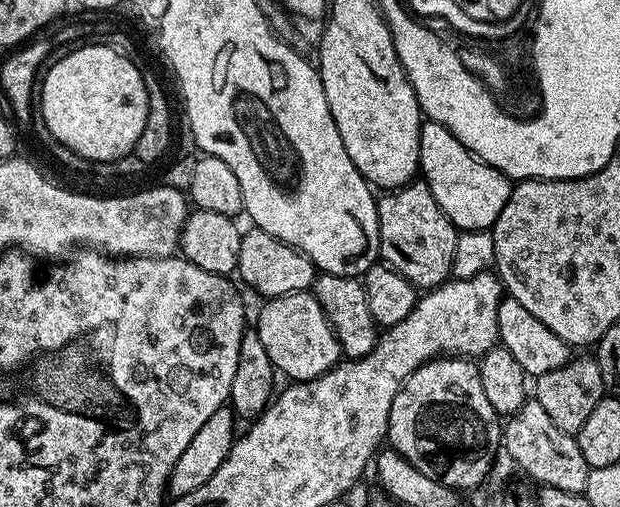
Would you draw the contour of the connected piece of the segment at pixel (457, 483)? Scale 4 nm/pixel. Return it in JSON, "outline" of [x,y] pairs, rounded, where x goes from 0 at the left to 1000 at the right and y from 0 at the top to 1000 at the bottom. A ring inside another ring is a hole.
{"outline":[[[710,706],[694,710],[671,730],[653,751],[640,785],[634,785],[621,868],[658,911],[673,919],[685,943],[698,943],[735,966],[773,963],[790,935],[798,895],[808,882],[808,824],[795,801],[789,801],[789,785],[782,785],[771,716],[753,706]]]}

